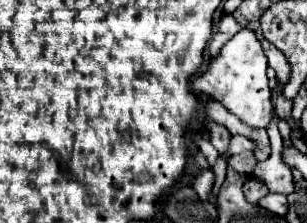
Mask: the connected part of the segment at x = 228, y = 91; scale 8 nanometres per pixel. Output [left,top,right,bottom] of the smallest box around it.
[193,31,273,129]

